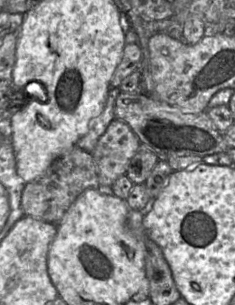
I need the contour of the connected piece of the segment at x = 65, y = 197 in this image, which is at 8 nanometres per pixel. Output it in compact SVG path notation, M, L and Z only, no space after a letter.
M75 146L56 158L40 177L25 184L21 195L21 208L25 216L58 226L75 200L86 189L100 188L92 154Z

